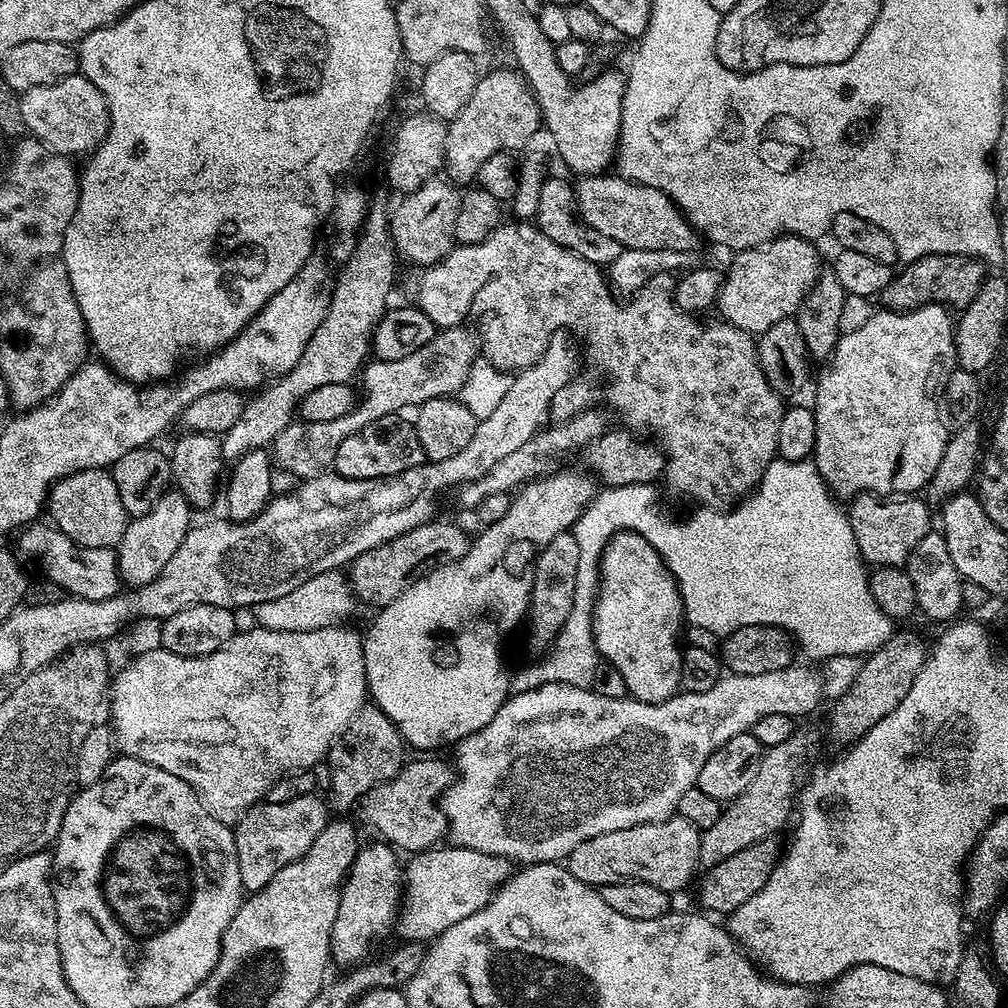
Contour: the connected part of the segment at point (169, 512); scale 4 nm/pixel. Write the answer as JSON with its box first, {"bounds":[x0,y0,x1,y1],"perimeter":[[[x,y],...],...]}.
{"bounds":[118,490,194,590],"perimeter":[[[169,490],[147,514],[137,516],[129,523],[118,545],[120,579],[129,589],[139,590],[159,578],[160,571],[170,558],[174,558],[174,550],[182,546],[182,540],[193,523],[192,515],[194,512],[187,498],[179,491]]]}

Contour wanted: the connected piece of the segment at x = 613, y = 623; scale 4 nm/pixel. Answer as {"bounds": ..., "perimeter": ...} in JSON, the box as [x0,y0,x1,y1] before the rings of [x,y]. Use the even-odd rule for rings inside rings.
{"bounds":[592,532,685,704],"perimeter":[[[615,532],[600,555],[600,591],[596,594],[596,609],[592,615],[592,637],[597,653],[612,664],[618,674],[622,674],[631,699],[661,704],[681,691],[682,644],[676,641],[676,635],[680,627],[682,632],[685,624],[684,599],[680,596],[680,587],[654,546],[637,532]]]}

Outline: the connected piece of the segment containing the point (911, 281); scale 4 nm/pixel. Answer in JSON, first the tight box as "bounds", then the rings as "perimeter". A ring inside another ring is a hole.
{"bounds":[878,254,986,312],"perimeter":[[[934,254],[907,261],[904,268],[893,275],[892,281],[881,290],[878,304],[889,312],[909,312],[927,304],[951,306],[955,300],[971,302],[980,292],[986,279],[985,261],[974,256]]]}

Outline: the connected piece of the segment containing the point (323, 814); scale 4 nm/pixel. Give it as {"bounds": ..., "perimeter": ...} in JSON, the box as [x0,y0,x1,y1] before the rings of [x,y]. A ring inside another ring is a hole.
{"bounds":[234,794,330,893],"perimeter":[[[313,794],[294,798],[290,802],[278,802],[270,804],[261,802],[249,808],[240,817],[234,828],[236,838],[236,857],[238,858],[238,870],[244,883],[245,893],[260,892],[290,862],[302,858],[310,846],[314,846],[314,838],[322,834],[327,826],[330,813],[329,805],[319,800],[319,795]]]}

